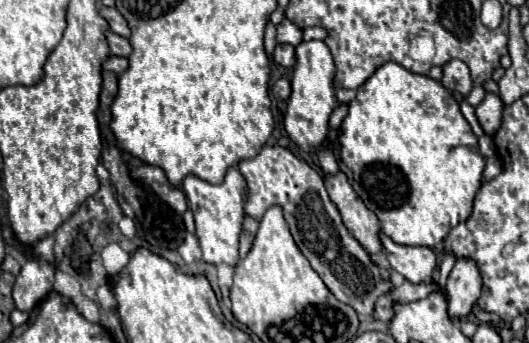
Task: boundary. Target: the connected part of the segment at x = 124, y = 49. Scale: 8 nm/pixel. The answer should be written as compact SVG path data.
M108 30L108 32L106 32L106 42L108 42L110 52L112 52L112 54L116 54L116 56L126 56L126 58L128 58L128 56L130 56L130 52L132 52L128 38L122 38L122 36L114 34L112 30Z

